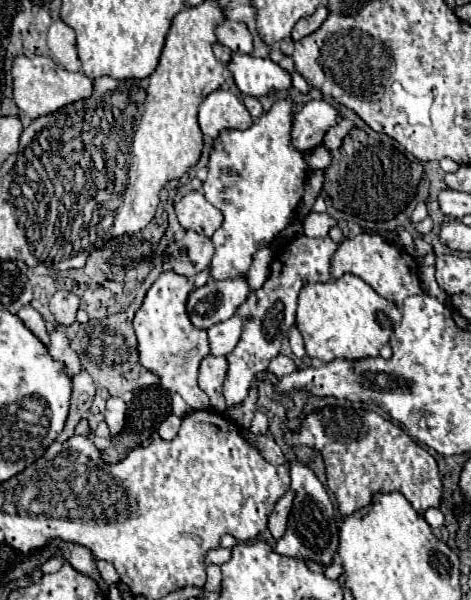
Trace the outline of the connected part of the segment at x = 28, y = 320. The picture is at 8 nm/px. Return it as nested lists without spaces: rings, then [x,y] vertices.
[[[26,305],[26,307],[22,307],[22,309],[18,311],[18,317],[20,317],[20,321],[48,347],[48,331],[46,331],[46,325],[44,325],[42,315],[40,315],[34,307]]]

